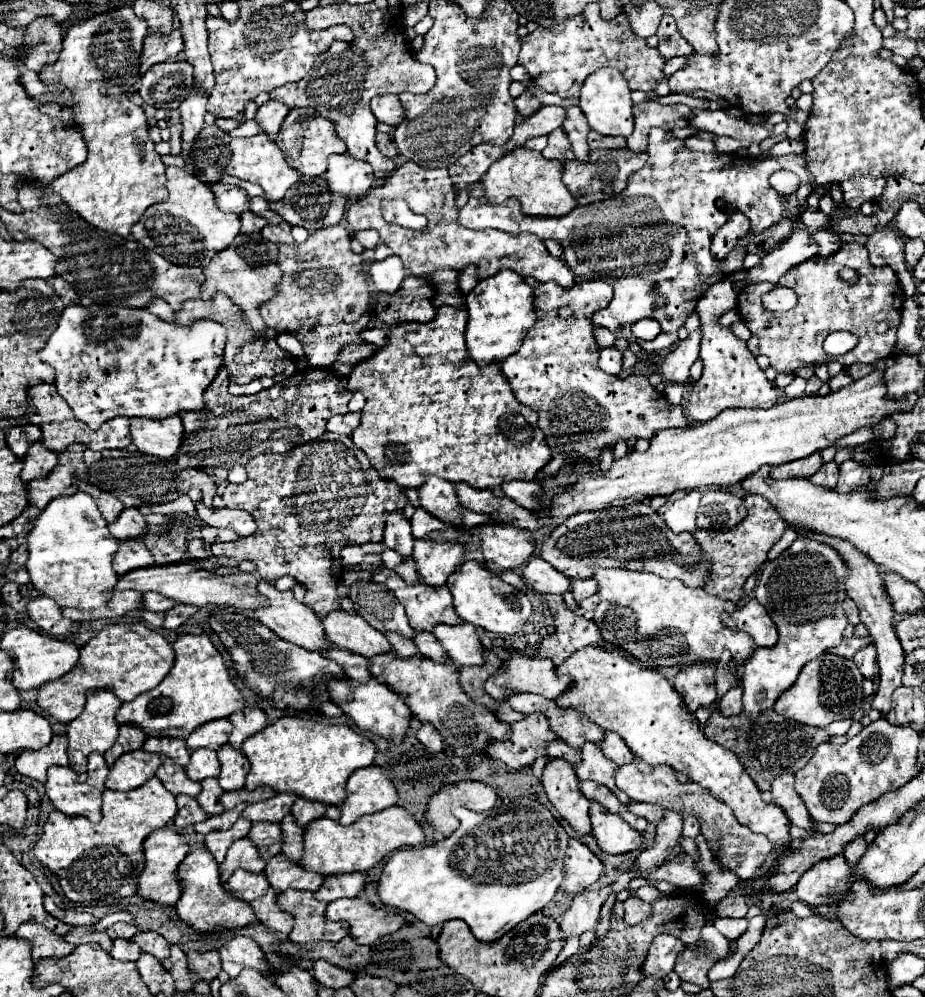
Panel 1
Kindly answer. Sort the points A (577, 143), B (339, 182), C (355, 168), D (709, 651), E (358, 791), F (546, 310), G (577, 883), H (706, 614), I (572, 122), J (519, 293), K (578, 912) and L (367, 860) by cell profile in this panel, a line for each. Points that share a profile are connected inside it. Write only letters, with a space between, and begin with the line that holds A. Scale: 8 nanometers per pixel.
A I
B C
D H
E
F
G
J
K
L

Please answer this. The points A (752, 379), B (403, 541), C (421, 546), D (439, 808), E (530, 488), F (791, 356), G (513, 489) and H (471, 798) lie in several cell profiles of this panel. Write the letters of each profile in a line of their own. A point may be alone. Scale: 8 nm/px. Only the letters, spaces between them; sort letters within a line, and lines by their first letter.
A
B
C
D H
E G
F

